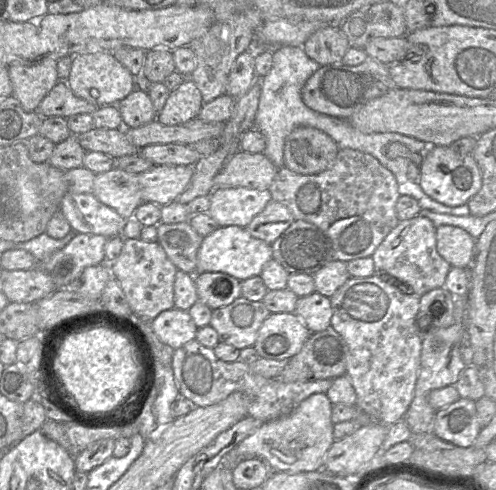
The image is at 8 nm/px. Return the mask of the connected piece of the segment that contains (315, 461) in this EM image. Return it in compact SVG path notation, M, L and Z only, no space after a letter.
M313 394L303 400L291 413L278 419L263 423L229 451L218 467L234 469L246 459L259 458L272 471L301 473L321 470L324 455L333 444L333 426L331 421L332 403L326 394Z

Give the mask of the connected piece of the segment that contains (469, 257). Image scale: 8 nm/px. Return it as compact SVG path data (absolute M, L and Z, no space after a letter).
M436 227L436 250L451 267L469 269L475 256L475 239L459 227Z

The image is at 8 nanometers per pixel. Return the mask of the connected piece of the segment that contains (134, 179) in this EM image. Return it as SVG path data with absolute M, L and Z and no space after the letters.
M118 168L96 174L92 193L124 220L133 218L136 209L143 203L138 174Z

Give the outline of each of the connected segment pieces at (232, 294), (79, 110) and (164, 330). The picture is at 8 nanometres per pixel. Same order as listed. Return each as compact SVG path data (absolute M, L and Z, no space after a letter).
M222 272L197 273L194 283L197 301L211 310L227 306L241 296L241 281Z
M59 80L38 105L36 111L45 117L68 118L75 114L92 114L99 106L76 96L66 81Z
M177 308L161 312L151 325L158 338L173 350L195 339L198 329L189 313Z

